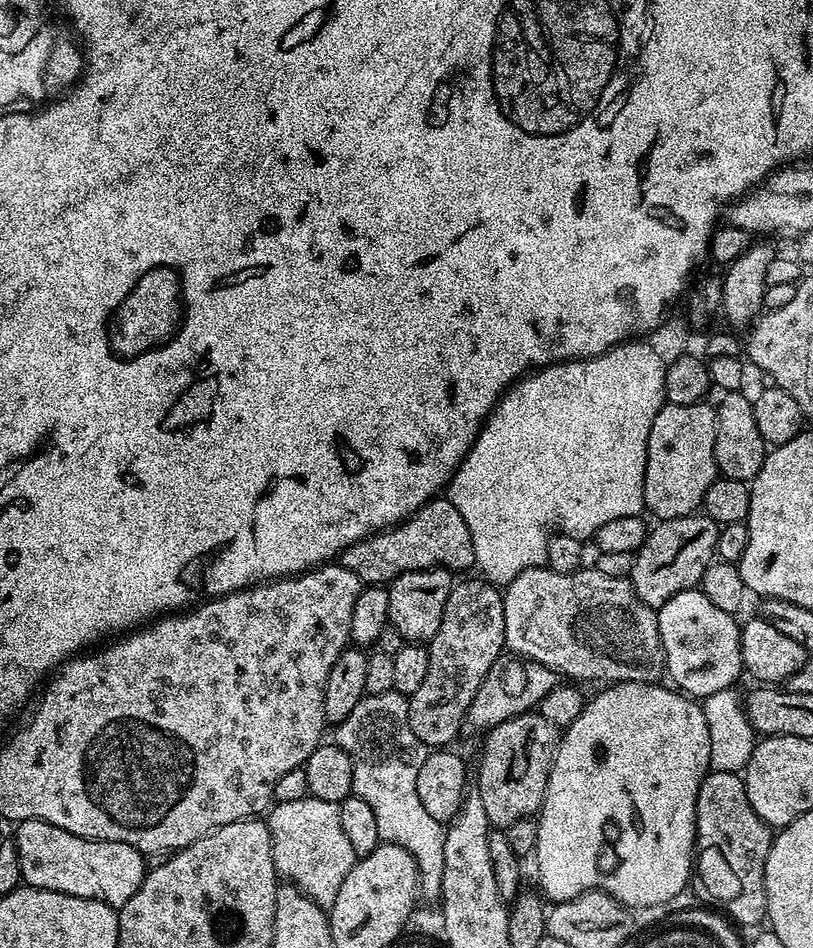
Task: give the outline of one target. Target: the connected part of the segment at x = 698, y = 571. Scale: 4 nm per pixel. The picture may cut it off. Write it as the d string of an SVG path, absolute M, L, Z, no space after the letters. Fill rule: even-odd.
M693 514L682 518L670 518L659 521L653 527L642 546L632 557L632 589L647 608L656 610L660 605L666 603L674 594L678 594L687 588L697 587L703 578L703 572L707 570L716 556L716 543L721 525L715 524L709 516L703 514Z

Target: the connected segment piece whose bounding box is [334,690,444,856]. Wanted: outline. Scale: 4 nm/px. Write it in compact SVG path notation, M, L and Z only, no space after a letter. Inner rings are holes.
M395 690L386 694L365 695L364 699L350 710L350 718L335 725L335 743L346 750L352 759L352 790L355 795L364 799L374 812L377 819L378 836L381 841L389 844L400 844L413 855L419 855L423 848L444 847L444 832L441 821L430 818L426 814L426 806L418 798L418 770L422 770L422 762L426 755L426 745L410 730L408 721L409 697Z

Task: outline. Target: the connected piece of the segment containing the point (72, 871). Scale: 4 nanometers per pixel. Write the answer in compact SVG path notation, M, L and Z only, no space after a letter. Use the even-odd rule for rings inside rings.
M52 824L52 852L44 856L44 876L31 880L29 888L41 888L51 892L70 894L87 900L100 900L104 904L119 906L129 900L144 881L145 853L126 842L91 840L70 834Z

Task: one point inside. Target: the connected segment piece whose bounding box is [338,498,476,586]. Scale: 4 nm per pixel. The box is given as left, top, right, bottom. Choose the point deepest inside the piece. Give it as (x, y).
(436, 536)

